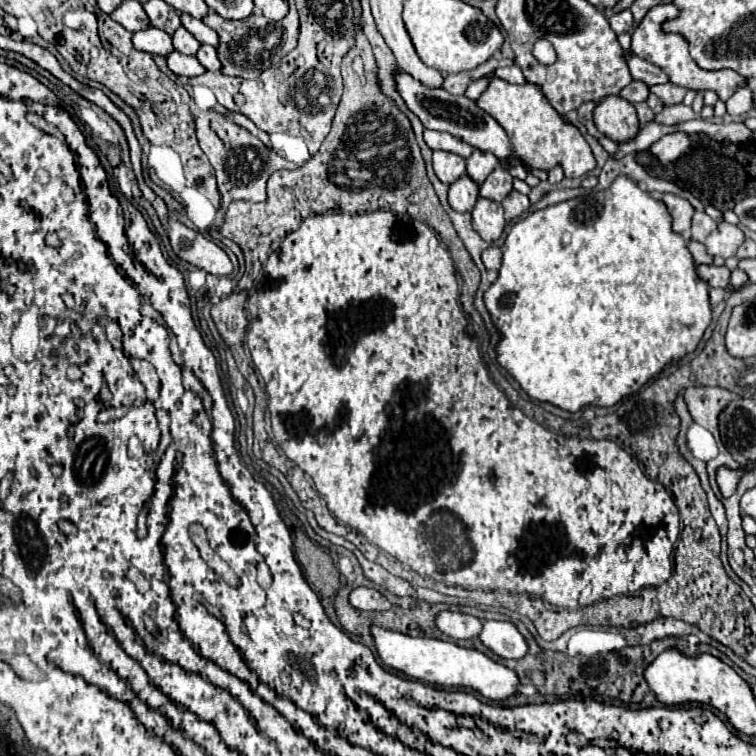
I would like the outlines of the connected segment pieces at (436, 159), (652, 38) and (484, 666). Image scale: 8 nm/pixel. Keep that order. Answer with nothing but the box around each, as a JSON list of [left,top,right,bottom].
[[433,152,465,184],[631,4,745,102],[371,626,521,700]]

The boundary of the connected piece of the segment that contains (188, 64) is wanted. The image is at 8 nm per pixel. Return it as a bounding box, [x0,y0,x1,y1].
[167,50,205,78]

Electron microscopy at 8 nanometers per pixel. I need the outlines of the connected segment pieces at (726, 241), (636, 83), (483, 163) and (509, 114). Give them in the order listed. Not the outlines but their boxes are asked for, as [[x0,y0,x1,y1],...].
[[705,222,745,258],[619,80,649,104],[467,150,499,184],[475,78,595,178]]

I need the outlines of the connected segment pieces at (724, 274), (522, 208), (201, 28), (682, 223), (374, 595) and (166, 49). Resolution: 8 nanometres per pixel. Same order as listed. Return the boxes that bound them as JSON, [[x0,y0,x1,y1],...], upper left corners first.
[[697,264,729,288],[503,190,529,220],[181,14,219,46],[661,194,693,236],[349,588,391,612],[133,26,173,56]]

